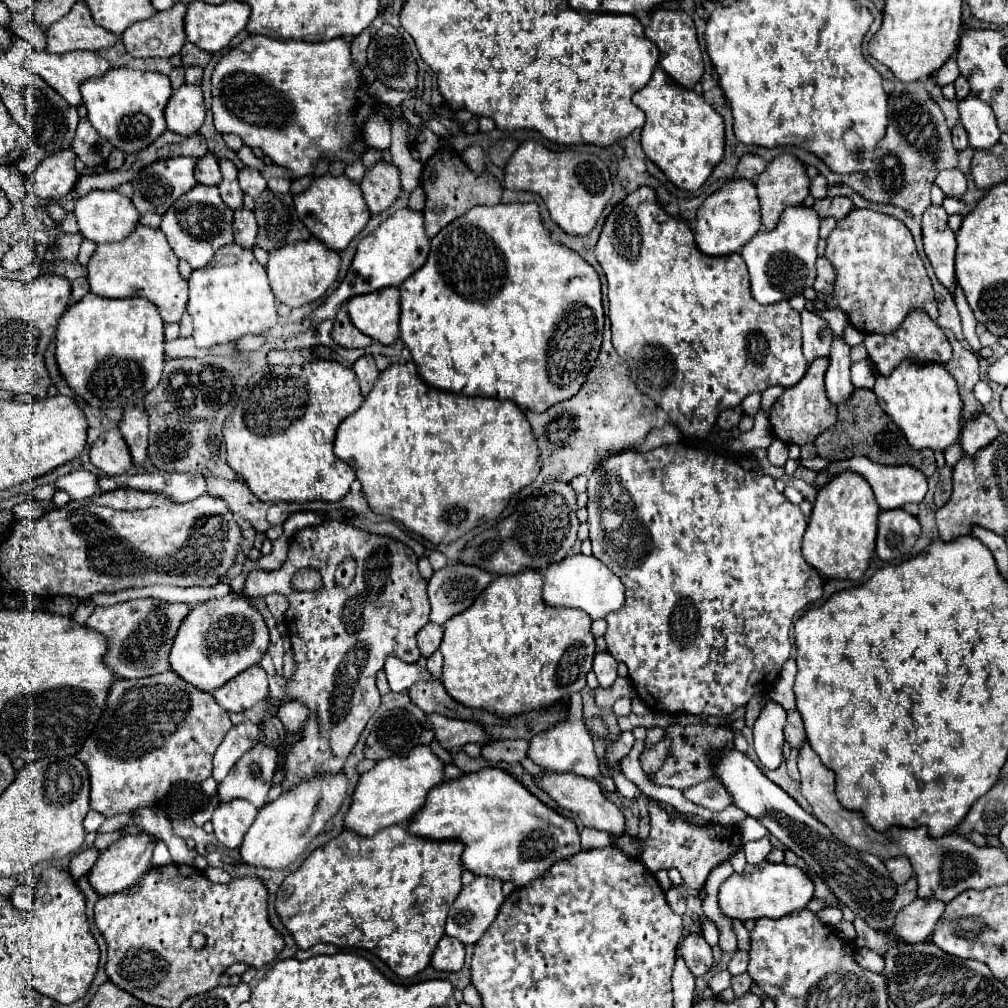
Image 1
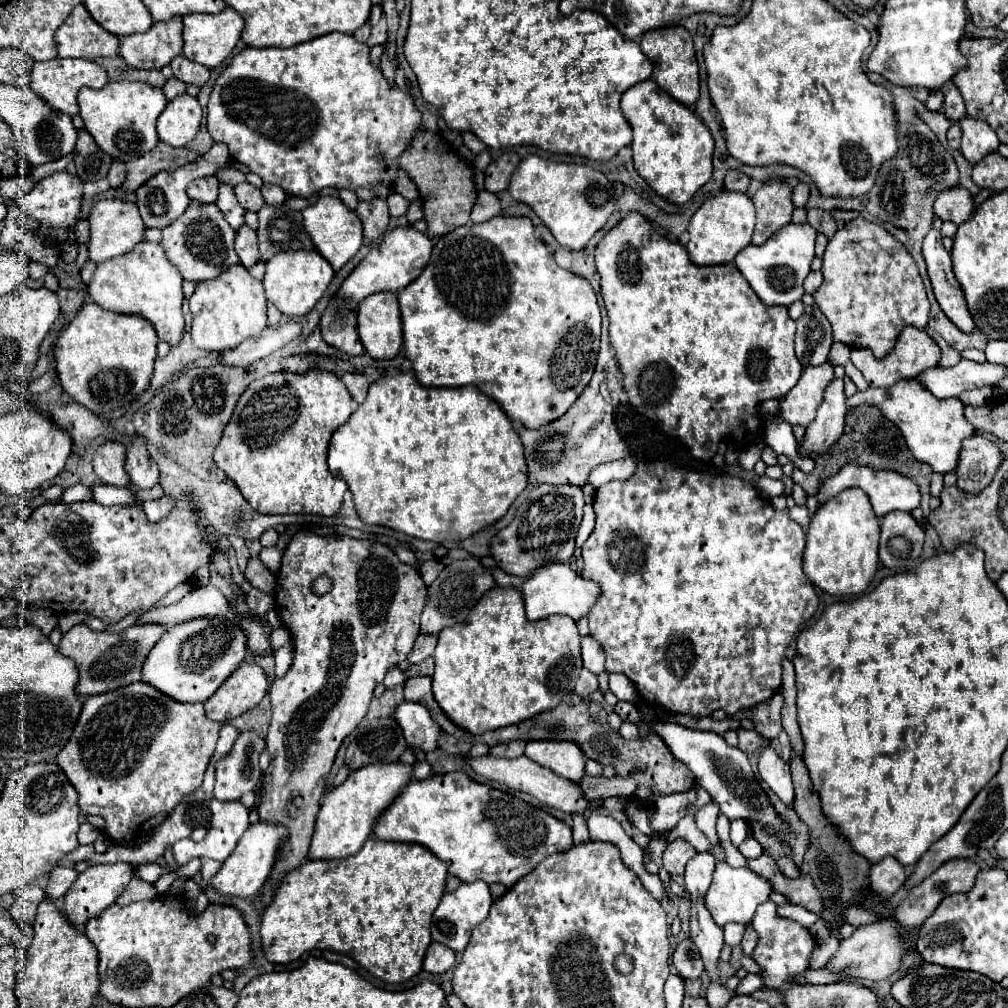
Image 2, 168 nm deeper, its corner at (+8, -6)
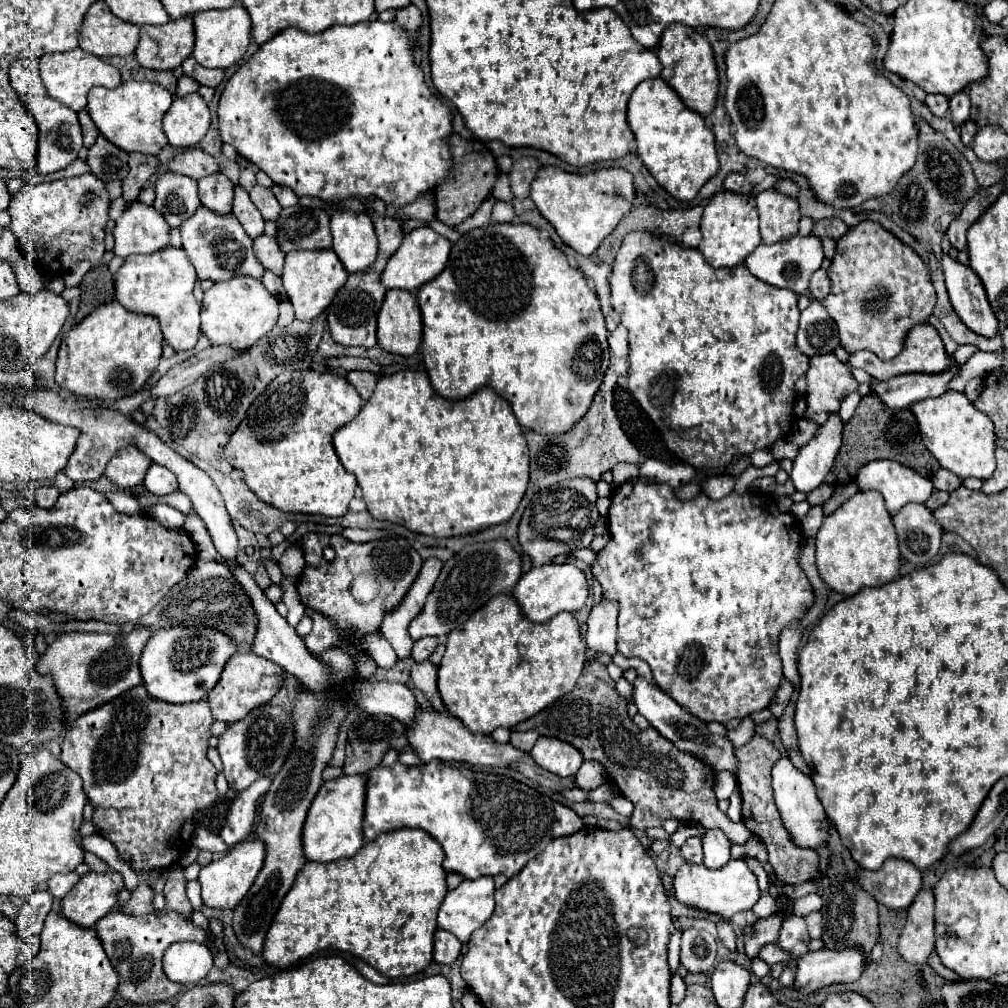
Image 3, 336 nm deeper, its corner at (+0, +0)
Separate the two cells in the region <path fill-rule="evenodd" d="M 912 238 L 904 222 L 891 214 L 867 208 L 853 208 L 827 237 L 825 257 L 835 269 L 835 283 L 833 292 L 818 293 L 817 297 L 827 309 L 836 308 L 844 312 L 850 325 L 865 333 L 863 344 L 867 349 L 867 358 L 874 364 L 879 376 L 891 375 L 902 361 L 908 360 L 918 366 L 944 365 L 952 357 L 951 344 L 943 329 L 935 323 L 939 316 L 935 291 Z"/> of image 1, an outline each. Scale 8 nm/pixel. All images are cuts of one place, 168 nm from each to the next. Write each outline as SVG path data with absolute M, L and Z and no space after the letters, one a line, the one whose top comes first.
M853 208L849 215L841 219L830 236L827 237L825 257L835 269L835 283L833 292L817 297L825 303L827 309L839 309L846 314L850 325L862 331L862 333L890 334L898 329L906 315L914 309L922 309L934 322L938 320L939 312L935 291L931 279L926 273L924 263L912 239L912 233L904 222L899 221L891 214L886 215L873 209Z
M914 309L906 315L904 321L890 334L867 333L863 344L867 349L867 358L874 364L875 372L879 376L889 376L897 369L902 361L924 366L940 363L944 365L950 361L953 349L941 327L922 309Z

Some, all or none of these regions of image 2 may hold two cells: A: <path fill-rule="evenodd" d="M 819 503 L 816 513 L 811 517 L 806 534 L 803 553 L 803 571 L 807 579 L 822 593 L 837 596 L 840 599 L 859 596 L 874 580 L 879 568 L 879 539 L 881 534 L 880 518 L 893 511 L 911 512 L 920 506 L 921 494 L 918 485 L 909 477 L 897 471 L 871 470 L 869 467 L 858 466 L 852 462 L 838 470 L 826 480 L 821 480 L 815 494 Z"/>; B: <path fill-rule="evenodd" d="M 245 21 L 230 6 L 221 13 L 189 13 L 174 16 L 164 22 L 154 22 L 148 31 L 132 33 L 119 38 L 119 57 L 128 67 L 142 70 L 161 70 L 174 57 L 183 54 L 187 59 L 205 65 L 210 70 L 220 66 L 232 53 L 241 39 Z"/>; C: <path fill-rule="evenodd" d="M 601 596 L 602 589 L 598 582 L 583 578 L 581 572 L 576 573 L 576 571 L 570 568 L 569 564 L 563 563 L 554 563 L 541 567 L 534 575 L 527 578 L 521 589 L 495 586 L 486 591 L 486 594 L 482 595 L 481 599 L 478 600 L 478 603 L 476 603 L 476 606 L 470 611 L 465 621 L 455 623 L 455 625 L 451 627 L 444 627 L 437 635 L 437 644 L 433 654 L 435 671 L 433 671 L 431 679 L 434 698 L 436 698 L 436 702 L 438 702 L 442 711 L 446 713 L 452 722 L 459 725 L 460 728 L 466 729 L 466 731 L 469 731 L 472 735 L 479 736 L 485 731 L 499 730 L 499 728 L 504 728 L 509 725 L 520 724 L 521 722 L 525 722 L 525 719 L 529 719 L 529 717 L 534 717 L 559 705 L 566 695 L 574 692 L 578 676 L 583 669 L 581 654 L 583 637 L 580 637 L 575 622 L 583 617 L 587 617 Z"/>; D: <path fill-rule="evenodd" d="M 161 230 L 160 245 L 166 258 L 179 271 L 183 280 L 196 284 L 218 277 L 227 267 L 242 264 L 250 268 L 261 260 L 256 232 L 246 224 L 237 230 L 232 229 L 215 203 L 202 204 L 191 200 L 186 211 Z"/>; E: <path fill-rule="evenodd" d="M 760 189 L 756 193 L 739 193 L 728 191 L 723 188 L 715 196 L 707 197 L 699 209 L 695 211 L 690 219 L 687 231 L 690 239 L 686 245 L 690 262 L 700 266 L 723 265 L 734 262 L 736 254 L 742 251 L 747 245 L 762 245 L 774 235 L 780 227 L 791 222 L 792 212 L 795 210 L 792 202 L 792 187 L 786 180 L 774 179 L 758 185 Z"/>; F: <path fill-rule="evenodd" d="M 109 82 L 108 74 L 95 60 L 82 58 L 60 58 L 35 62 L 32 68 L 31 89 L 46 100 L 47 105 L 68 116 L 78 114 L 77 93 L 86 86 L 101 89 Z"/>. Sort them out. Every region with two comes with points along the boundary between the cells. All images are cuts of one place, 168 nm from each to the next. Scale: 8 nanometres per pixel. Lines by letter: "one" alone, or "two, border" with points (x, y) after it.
A: two, border (819, 505), (840, 490), (856, 486), (866, 495), (871, 509), (879, 518)
B: two, border (183, 16), (182, 35), (183, 53)
C: two, border (521, 589), (524, 612), (531, 620), (543, 618), (550, 614), (564, 613), (575, 621)
D: two, border (235, 230), (233, 247), (240, 263)
E: two, border (750, 193), (755, 216), (751, 243)
F: one

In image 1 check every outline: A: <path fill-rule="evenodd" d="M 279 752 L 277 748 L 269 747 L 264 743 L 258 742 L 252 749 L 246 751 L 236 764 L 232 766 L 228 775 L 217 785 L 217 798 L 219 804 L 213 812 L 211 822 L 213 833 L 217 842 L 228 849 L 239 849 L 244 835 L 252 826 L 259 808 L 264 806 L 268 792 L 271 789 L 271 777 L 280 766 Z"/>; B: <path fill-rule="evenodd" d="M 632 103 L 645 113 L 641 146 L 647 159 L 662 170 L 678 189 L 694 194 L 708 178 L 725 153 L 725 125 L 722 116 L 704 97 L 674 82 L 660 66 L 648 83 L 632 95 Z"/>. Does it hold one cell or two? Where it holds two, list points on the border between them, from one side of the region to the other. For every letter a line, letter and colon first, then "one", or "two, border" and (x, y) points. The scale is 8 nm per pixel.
A: two, border (219, 802), (241, 798), (249, 800), (258, 808)
B: one

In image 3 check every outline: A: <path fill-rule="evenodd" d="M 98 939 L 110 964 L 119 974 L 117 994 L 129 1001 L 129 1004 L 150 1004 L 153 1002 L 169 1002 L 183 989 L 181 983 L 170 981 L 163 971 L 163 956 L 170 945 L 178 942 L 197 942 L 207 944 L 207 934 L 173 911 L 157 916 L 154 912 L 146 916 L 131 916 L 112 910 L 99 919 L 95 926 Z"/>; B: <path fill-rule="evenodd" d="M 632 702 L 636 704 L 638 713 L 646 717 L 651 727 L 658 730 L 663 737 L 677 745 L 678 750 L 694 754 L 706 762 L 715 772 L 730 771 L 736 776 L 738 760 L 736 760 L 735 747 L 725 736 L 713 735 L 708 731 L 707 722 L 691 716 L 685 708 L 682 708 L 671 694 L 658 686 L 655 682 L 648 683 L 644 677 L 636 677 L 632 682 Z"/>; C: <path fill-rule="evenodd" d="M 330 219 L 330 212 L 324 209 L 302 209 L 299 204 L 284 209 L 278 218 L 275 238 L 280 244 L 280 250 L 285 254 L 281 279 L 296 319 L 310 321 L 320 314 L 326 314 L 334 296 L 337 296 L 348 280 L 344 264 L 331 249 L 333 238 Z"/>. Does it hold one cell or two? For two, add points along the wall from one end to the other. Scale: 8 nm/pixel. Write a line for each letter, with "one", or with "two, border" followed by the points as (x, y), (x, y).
A: one
B: one
C: two, border (330, 249), (299, 249), (285, 254)

